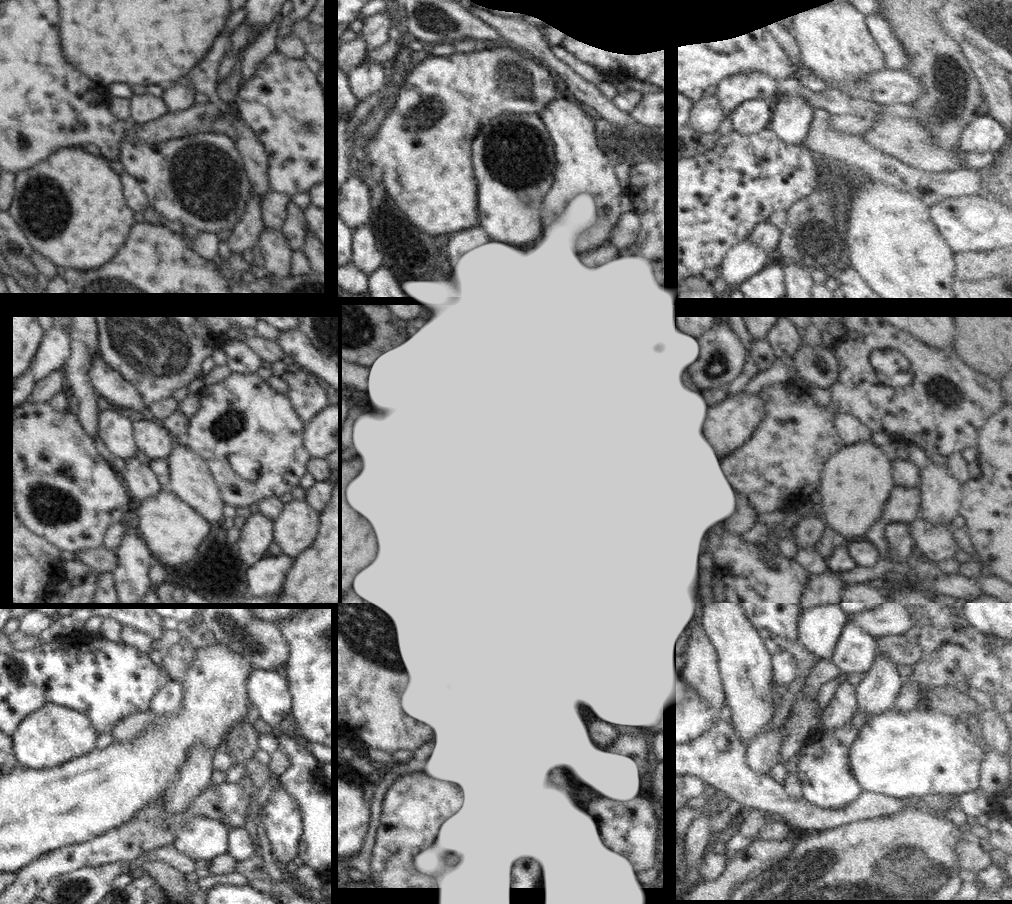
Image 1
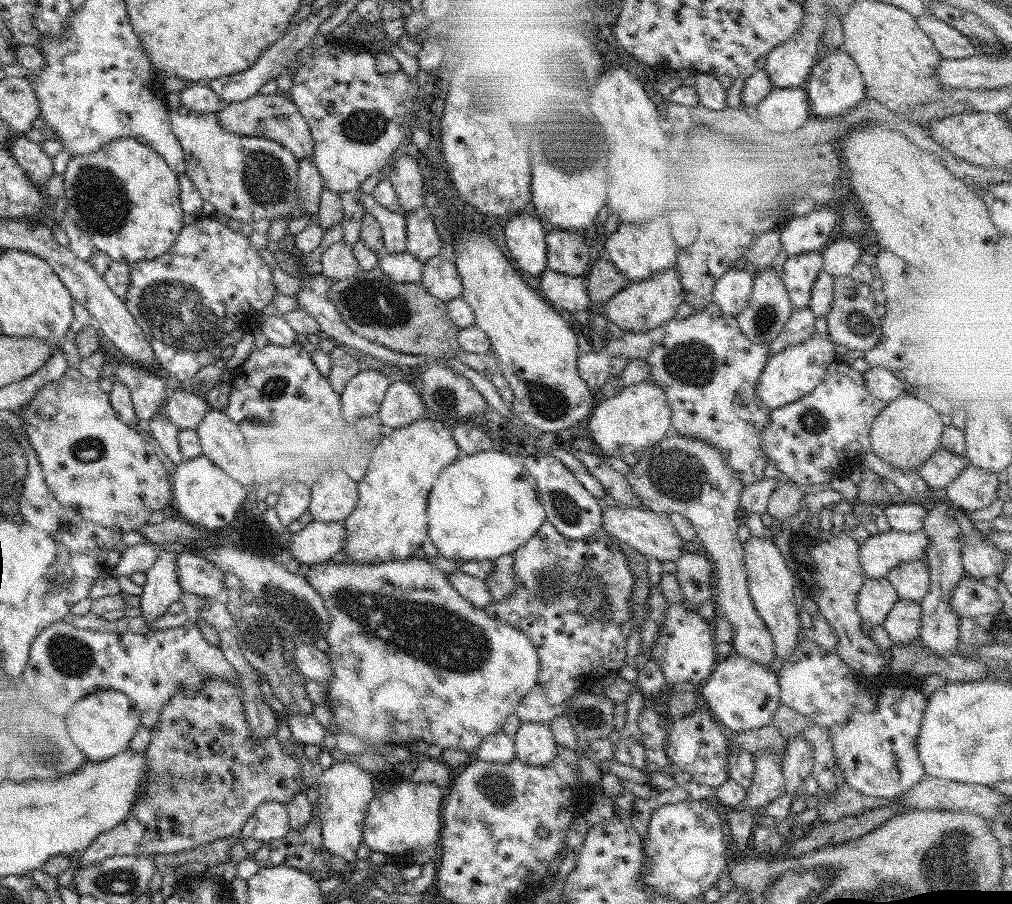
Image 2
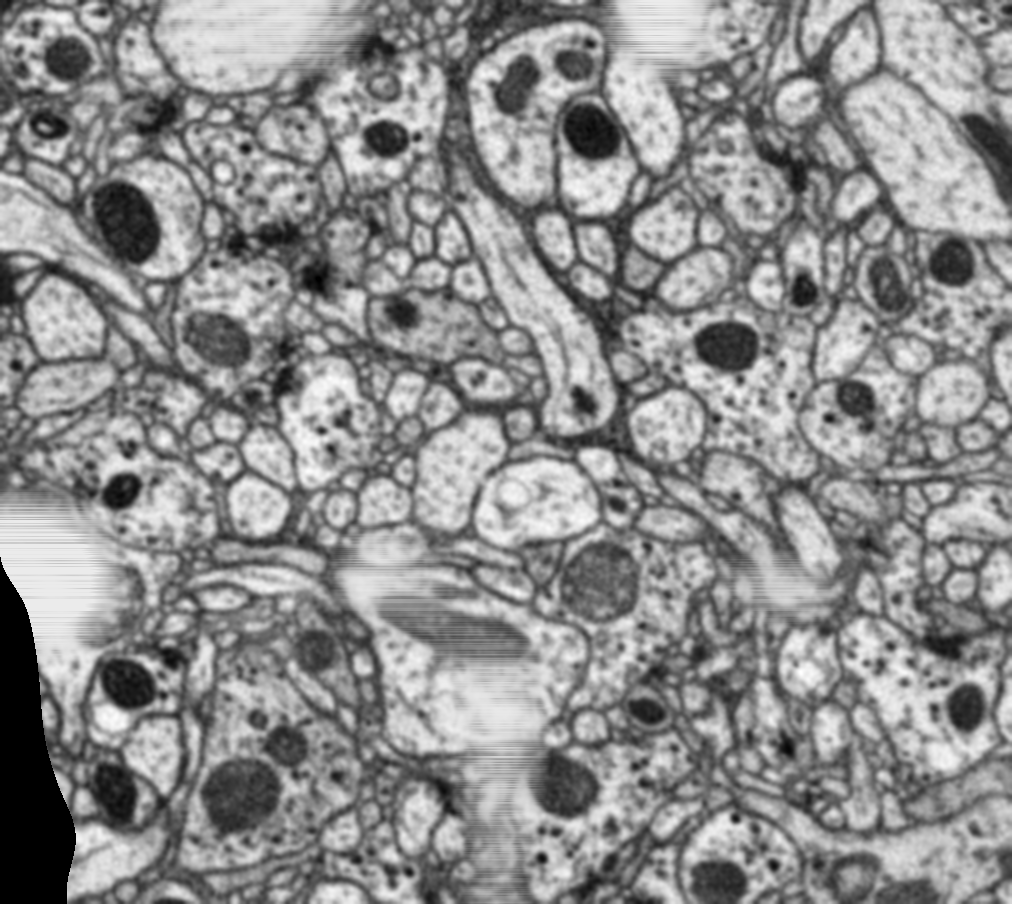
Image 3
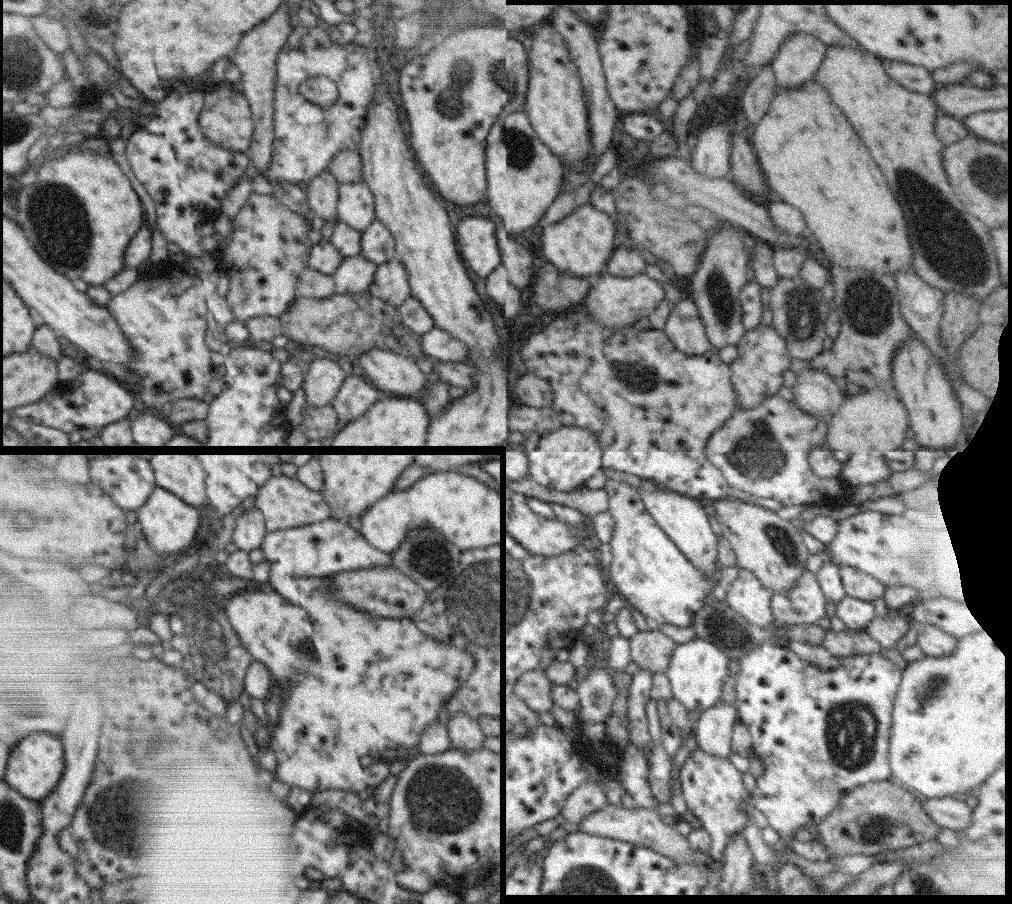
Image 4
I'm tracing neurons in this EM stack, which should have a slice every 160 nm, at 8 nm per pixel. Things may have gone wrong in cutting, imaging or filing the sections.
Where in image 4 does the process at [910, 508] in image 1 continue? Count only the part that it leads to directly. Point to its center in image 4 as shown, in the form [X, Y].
[868, 465]

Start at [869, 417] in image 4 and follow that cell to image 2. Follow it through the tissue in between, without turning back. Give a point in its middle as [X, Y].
[909, 432]

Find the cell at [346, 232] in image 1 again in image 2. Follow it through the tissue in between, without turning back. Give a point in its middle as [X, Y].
[393, 223]

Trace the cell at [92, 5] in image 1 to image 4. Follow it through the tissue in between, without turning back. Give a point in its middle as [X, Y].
[189, 6]

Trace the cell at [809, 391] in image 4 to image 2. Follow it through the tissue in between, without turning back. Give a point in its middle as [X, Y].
[881, 382]

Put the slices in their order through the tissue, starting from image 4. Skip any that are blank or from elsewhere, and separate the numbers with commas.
4, 3, 2, 1

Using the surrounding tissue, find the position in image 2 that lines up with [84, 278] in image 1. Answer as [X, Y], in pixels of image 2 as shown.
[142, 277]

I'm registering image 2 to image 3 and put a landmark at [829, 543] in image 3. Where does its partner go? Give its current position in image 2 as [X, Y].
[780, 560]

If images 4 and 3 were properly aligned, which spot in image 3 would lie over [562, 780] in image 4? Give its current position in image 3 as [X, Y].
[685, 767]

